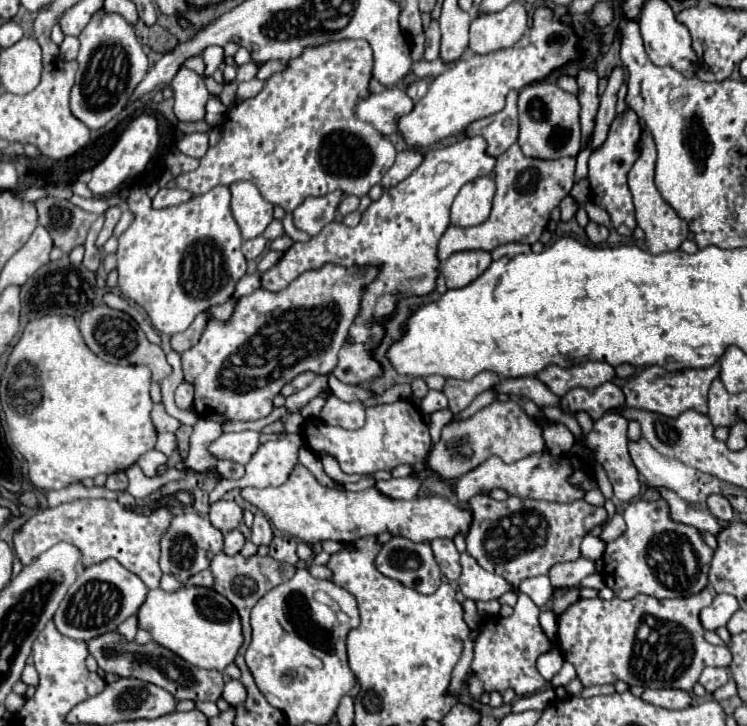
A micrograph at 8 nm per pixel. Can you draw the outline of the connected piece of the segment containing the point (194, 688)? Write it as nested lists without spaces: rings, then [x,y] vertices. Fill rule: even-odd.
[[[109,631],[109,633],[103,633],[103,635],[87,641],[87,649],[105,673],[113,673],[117,677],[135,677],[141,681],[149,681],[149,683],[169,691],[177,701],[181,701],[181,699],[217,701],[223,695],[223,675],[219,671],[191,667],[191,663],[187,663],[185,659],[181,659],[179,655],[161,647],[155,641],[149,641],[147,645],[139,645],[137,641],[123,639],[123,635],[119,635],[117,631]]]

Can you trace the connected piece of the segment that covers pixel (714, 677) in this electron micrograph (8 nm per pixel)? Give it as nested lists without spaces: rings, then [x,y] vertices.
[[[705,667],[699,677],[699,683],[707,689],[707,693],[713,693],[727,681],[729,681],[729,673],[727,673],[727,669],[721,669],[721,667]]]

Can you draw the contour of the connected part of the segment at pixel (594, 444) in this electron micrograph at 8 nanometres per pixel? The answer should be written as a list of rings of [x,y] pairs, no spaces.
[[[619,413],[603,415],[603,419],[595,421],[593,429],[583,437],[583,445],[593,453],[593,459],[605,469],[611,485],[613,485],[613,495],[619,501],[631,501],[639,495],[639,471],[633,465],[627,449],[627,419],[623,419]]]

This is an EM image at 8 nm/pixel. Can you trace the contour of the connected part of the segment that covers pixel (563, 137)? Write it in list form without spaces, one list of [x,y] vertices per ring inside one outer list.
[[[539,81],[519,91],[519,147],[527,157],[561,159],[575,157],[581,149],[579,129],[579,101],[575,95],[559,89],[555,83]]]

